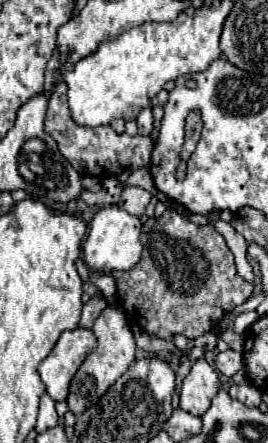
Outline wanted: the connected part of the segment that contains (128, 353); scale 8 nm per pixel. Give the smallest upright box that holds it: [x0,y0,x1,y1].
[68,307,136,415]

